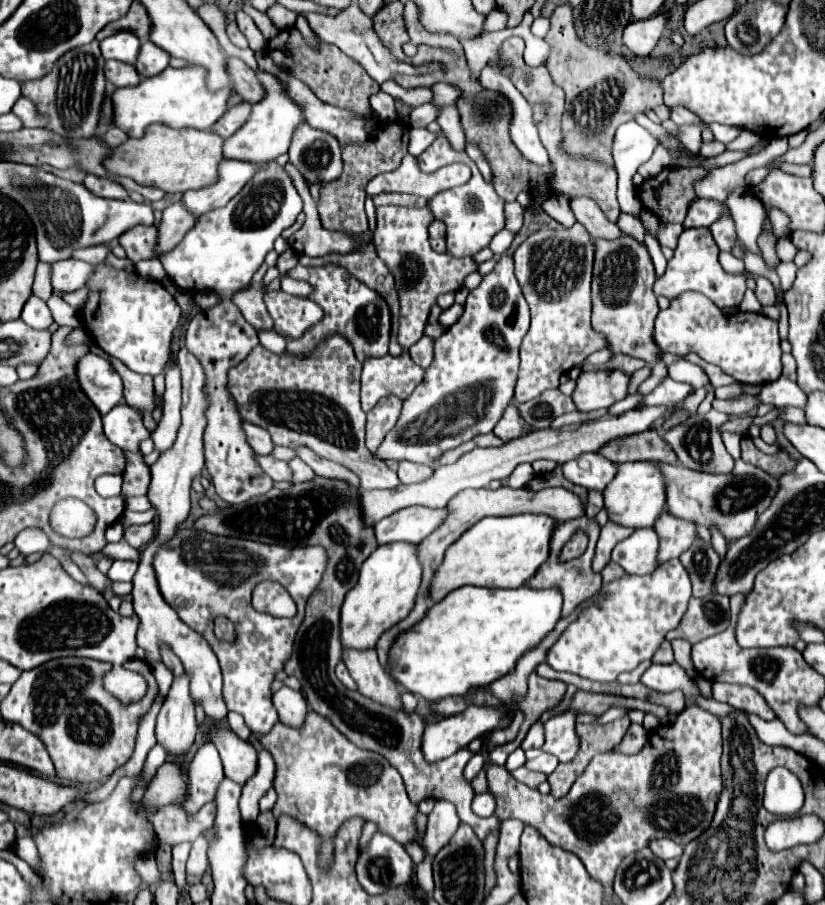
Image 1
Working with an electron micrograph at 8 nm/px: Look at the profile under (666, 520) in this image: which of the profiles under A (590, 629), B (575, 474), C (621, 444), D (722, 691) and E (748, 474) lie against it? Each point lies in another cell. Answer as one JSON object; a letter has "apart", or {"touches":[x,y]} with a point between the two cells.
{"A":{"touches":[668,559]},"B":"apart","C":"apart","D":"apart","E":{"touches":[678,517]}}

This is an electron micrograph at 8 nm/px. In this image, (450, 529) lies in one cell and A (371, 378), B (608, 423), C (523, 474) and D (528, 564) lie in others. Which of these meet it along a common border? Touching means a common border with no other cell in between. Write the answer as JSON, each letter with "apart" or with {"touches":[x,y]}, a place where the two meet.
{"A":"apart","B":{"touches":[463,490]},"C":{"touches":[512,487]},"D":{"touches":[475,523]}}

